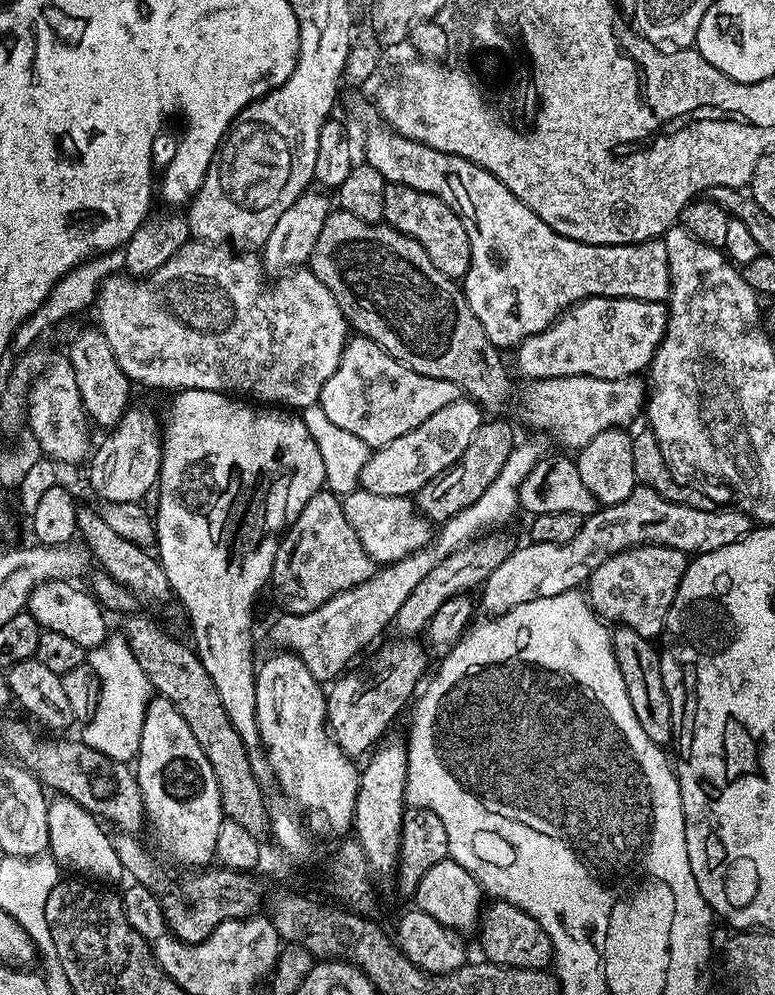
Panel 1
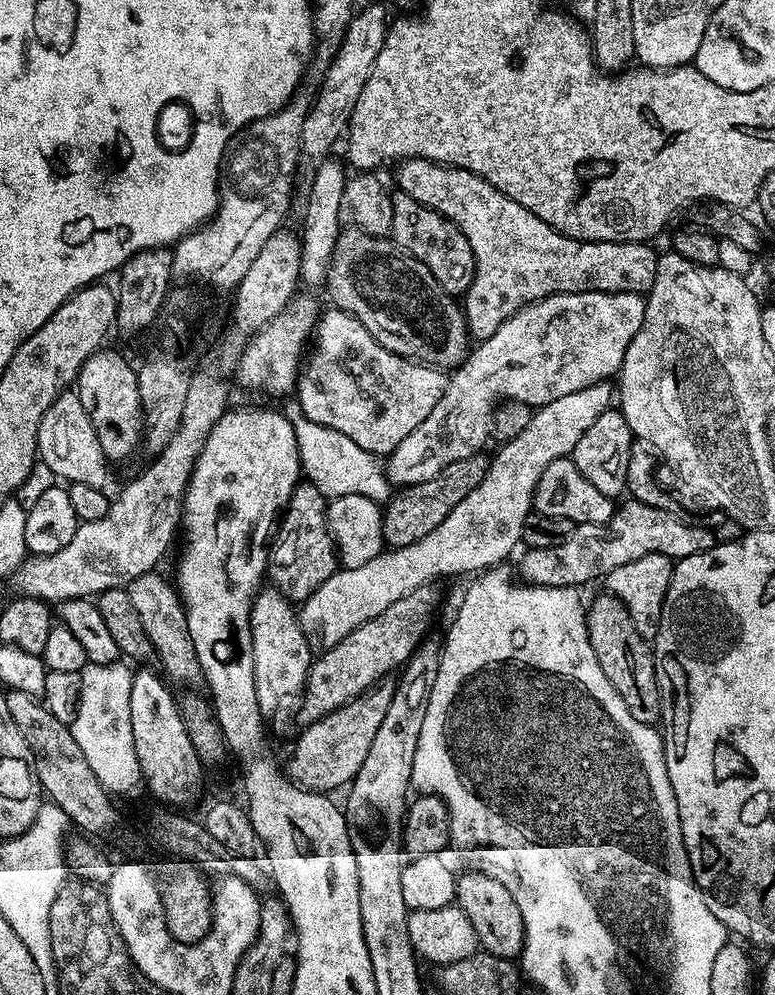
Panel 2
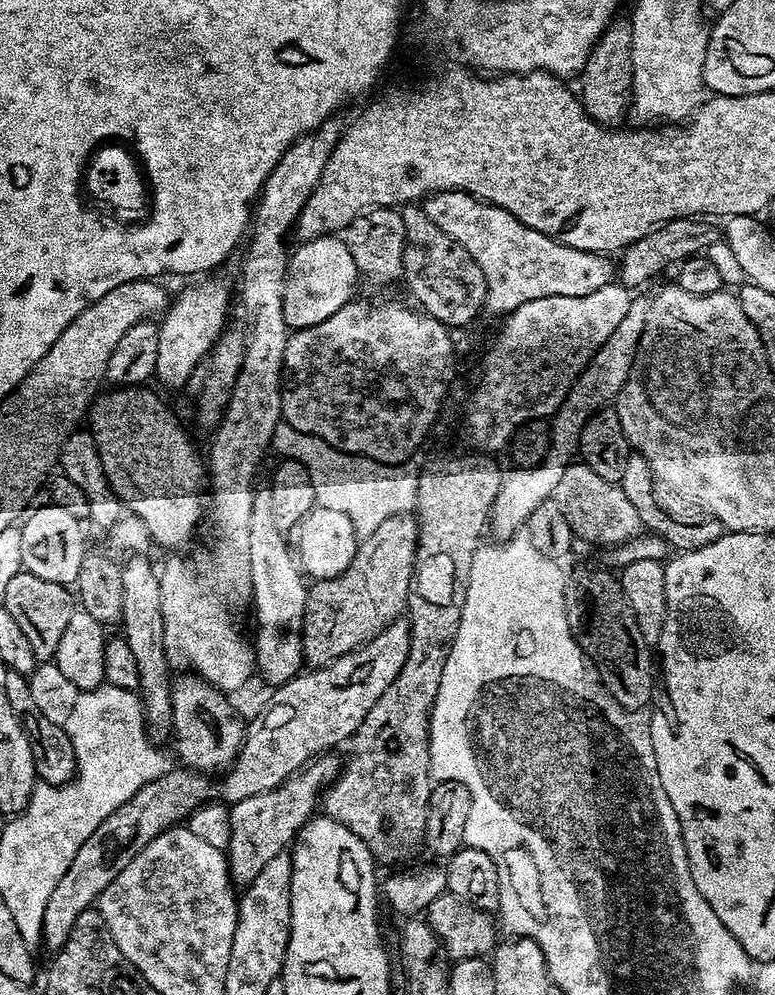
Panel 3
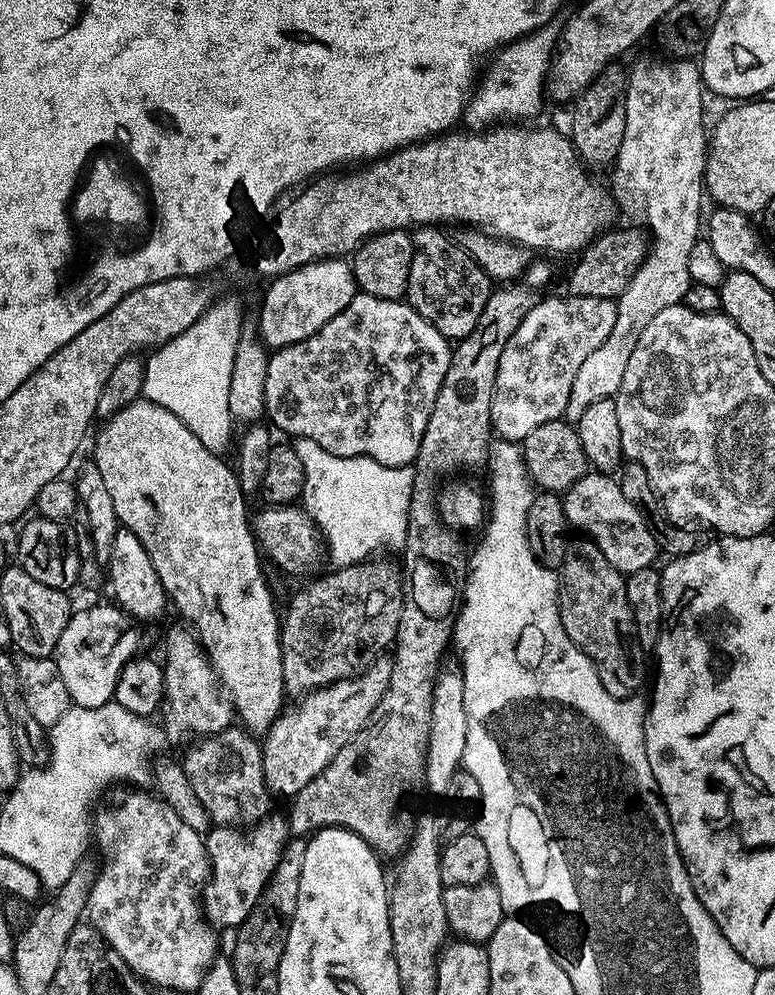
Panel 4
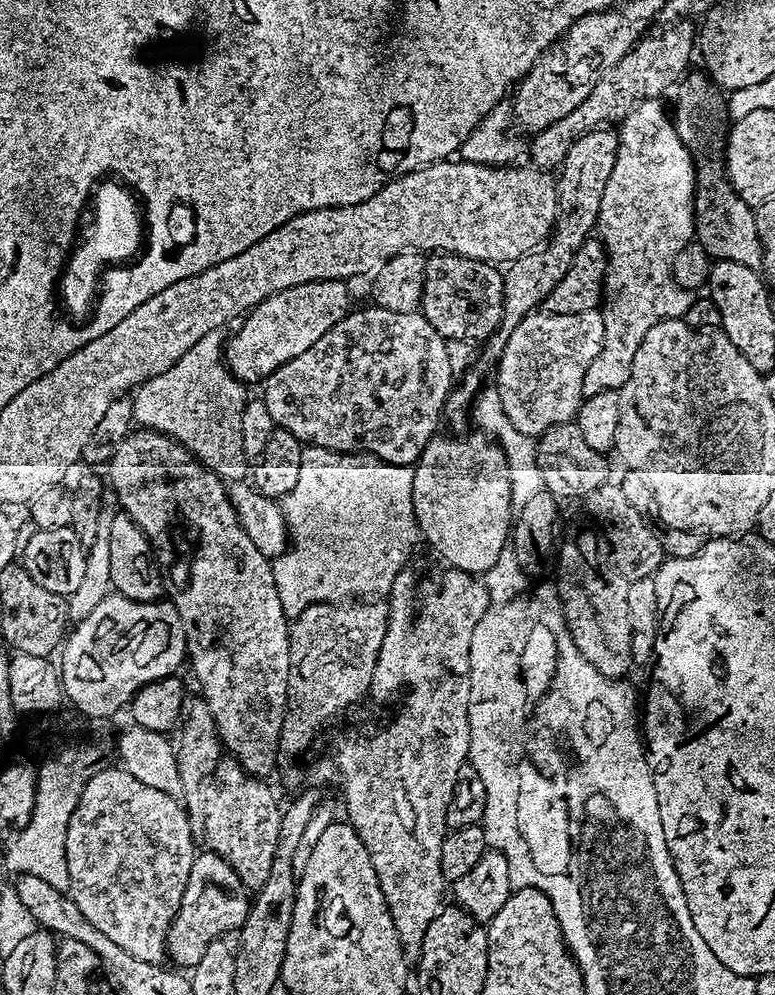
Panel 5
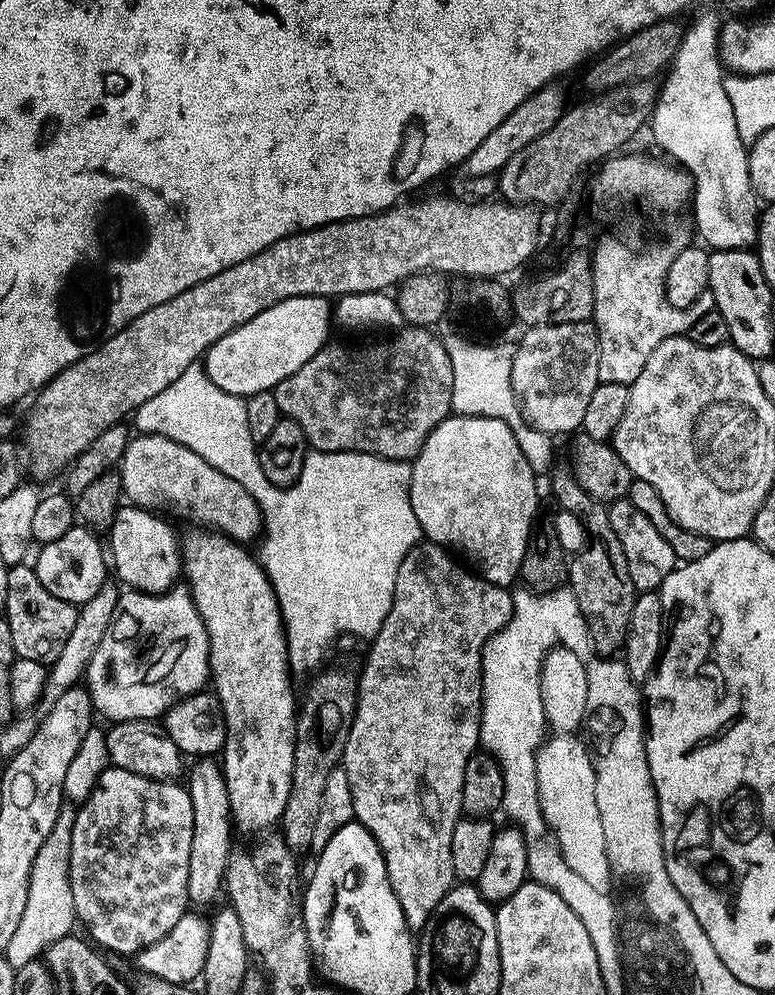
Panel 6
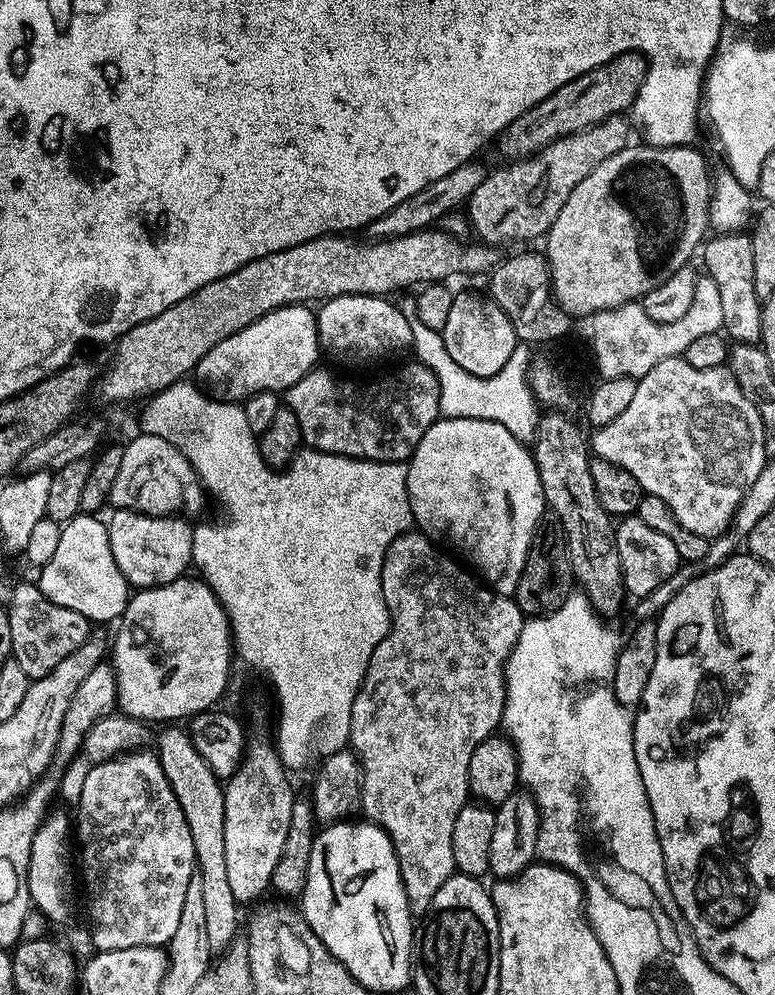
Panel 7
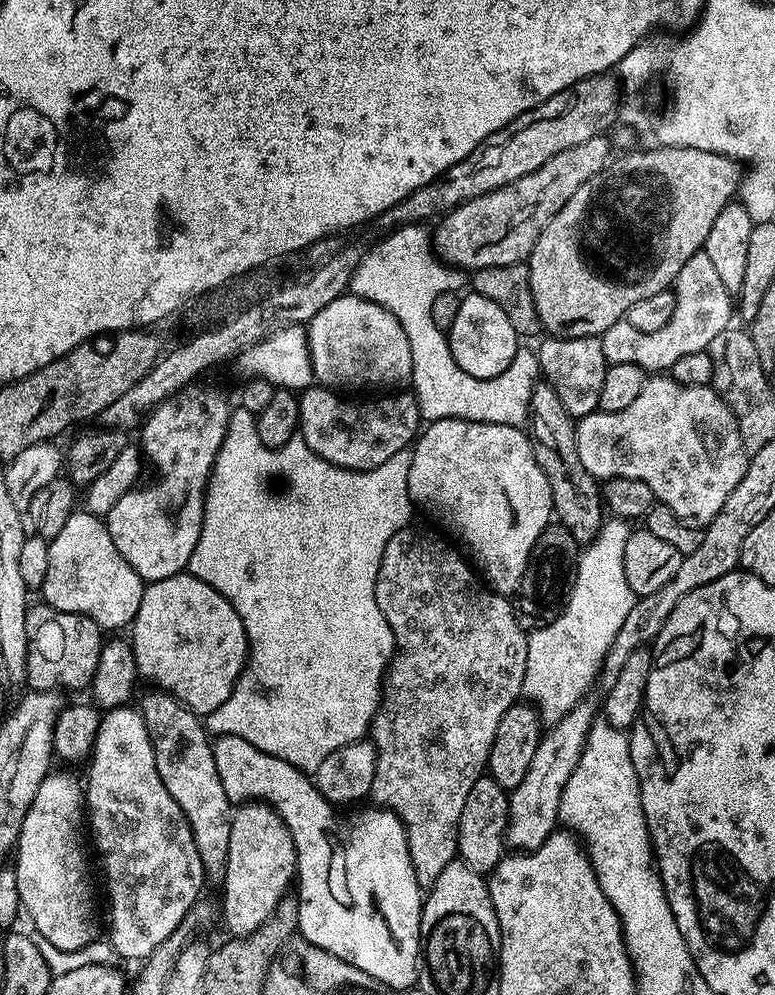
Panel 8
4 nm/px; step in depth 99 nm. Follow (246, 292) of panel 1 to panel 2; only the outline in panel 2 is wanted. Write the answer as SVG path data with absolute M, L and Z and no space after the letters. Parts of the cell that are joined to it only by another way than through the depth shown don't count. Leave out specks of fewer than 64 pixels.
M303 294L293 296L286 307L270 323L262 326L262 330L258 330L244 347L244 353L236 363L235 383L240 383L244 388L257 388L260 392L269 392L272 396L295 393L302 361L321 315L322 308L316 305L314 297Z

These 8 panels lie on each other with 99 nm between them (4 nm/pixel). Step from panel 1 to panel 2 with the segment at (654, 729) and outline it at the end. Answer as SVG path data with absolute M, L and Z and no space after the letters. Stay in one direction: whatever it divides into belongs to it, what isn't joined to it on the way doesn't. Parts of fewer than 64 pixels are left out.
M603 594L596 596L586 608L588 617L588 637L590 646L594 646L594 658L598 658L598 666L602 666L602 674L610 678L610 686L618 690L622 702L626 702L626 710L638 718L638 722L655 725L656 719L662 716L662 680L658 675L658 665L654 648L634 626L634 618L630 618L630 610L616 596Z

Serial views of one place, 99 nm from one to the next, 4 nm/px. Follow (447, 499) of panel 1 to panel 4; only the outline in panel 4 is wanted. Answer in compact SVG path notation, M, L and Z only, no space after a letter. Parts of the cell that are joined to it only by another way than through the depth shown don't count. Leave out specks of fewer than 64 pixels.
M369 558L358 564L346 564L337 567L337 572L332 572L329 576L324 576L321 580L316 580L313 584L308 584L292 601L288 604L288 613L283 613L282 623L280 625L280 649L282 650L282 674L284 675L285 693L300 692L307 694L315 692L318 688L323 688L326 684L333 684L339 680L351 680L353 676L360 675L361 672L372 665L379 656L385 655L393 647L396 639L396 630L400 621L400 611L404 605L402 595L402 572L399 572L392 564L387 564L384 560Z

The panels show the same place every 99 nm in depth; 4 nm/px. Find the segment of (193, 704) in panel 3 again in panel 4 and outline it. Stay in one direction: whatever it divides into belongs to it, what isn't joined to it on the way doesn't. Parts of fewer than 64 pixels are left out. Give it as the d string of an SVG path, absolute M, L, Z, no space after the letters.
M243 727L225 728L223 732L211 738L200 738L197 744L188 748L188 753L182 759L182 767L194 794L198 794L198 802L206 806L209 821L216 826L248 826L258 822L269 813L273 797L264 782L264 753L255 735L249 734Z

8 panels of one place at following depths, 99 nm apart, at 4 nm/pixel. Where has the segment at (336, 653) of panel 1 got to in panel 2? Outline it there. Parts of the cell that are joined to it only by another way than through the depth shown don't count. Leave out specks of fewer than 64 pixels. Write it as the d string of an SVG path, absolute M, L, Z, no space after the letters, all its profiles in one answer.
M605 382L591 384L574 394L566 394L566 398L554 398L554 402L539 405L533 411L530 426L526 426L522 434L499 445L501 448L497 450L496 457L491 457L488 472L480 485L470 494L466 494L466 498L462 498L462 502L458 502L458 506L454 506L454 510L450 510L450 514L446 514L446 518L438 527L430 530L426 538L405 548L385 550L380 555L370 558L366 566L341 567L330 578L326 578L326 582L322 582L322 586L318 586L318 590L314 590L314 594L310 594L308 600L299 605L300 625L308 643L316 650L333 648L358 626L362 626L367 620L378 618L378 614L382 614L386 606L394 606L398 598L406 598L410 590L418 590L418 586L432 584L439 576L460 576L463 572L480 574L503 565L504 559L515 550L516 543L521 543L524 523L528 513L533 511L532 495L538 486L538 478L542 478L542 470L546 470L546 466L550 466L550 462L558 458L571 457L574 446L578 446L582 434L590 430L590 425L598 418L598 414L609 411L611 404L608 403L611 400L613 403L614 388L611 383Z

